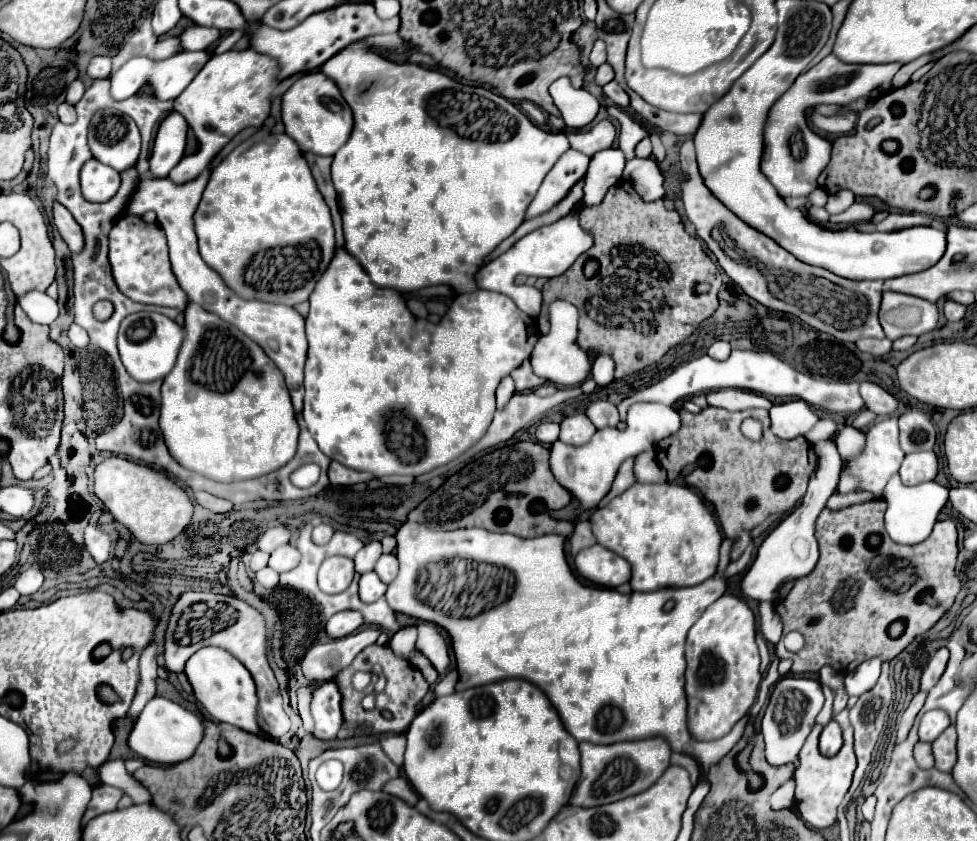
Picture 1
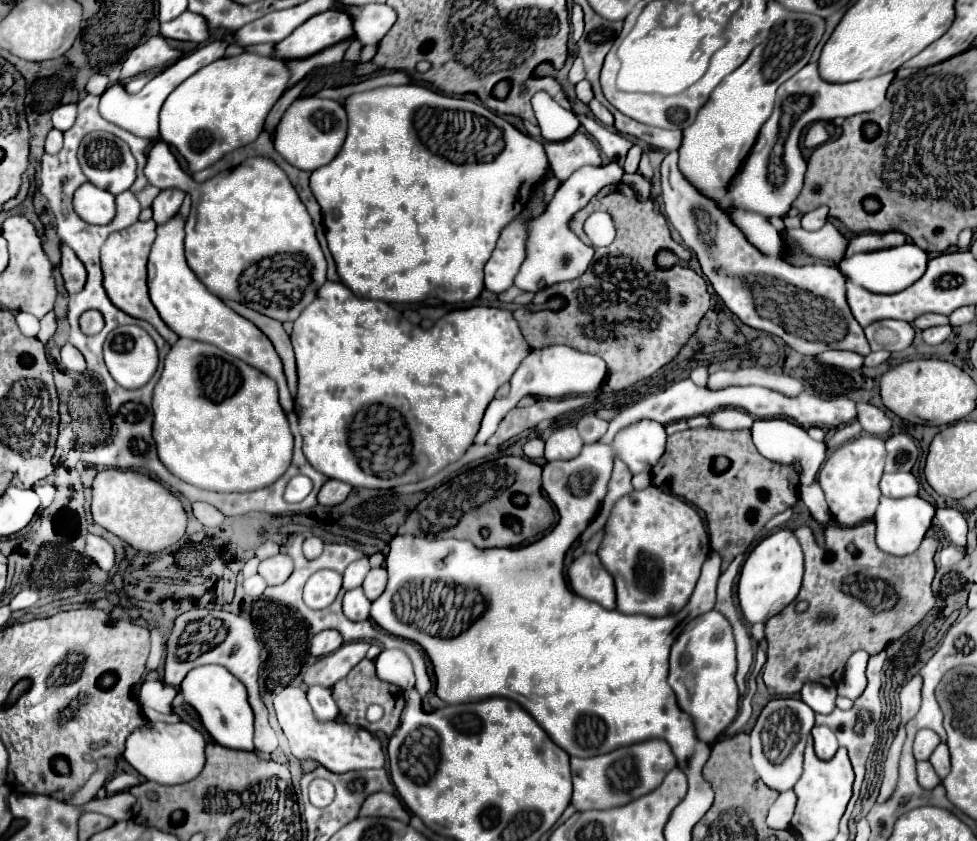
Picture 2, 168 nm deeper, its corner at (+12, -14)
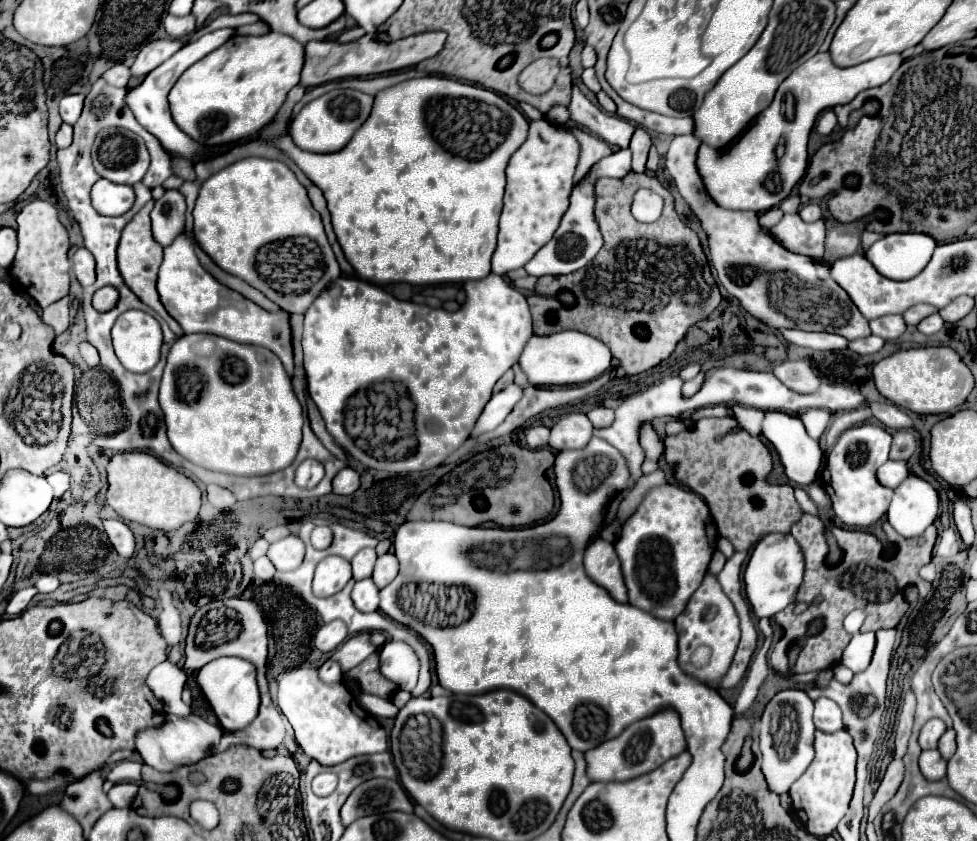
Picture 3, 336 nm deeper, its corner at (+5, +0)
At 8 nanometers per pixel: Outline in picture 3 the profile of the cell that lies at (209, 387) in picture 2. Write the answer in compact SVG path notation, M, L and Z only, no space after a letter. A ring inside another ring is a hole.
M209 334L177 338L167 356L159 404L165 412L171 446L183 458L207 470L235 476L265 476L287 468L301 444L303 408L281 360L275 354L265 354L259 360L255 346L227 338ZM203 340L215 342L215 350L209 356L193 350ZM195 372L203 376L203 388L197 400L187 402L179 396L179 388L181 384L183 388L195 388L195 384L199 388Z

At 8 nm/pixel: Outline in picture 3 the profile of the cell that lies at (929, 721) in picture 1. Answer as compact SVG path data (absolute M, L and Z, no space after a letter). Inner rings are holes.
M933 718L929 720L923 728L921 728L921 736L919 736L919 744L923 750L931 750L931 748L937 748L937 742L939 738L943 736L945 732L945 722L939 720L939 718Z

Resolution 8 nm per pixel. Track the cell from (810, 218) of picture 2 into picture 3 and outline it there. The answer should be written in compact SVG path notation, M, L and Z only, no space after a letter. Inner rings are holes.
M807 204L799 210L799 216L805 220L805 222L815 222L821 218L821 208L817 204Z

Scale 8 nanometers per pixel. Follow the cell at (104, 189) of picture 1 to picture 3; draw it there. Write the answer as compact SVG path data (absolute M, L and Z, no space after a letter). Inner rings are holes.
M101 178L91 190L91 200L93 200L93 208L99 214L121 216L133 206L135 192L131 186L123 186L123 184L119 186Z

